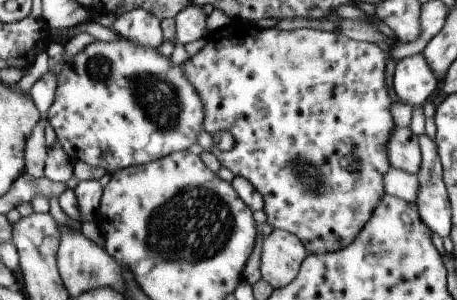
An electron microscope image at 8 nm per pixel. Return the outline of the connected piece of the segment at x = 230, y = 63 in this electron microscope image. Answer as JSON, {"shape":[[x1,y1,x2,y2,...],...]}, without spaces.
{"shape":[[237,18,232,20,231,24,212,32,206,41,204,48,190,57,182,66,205,103,205,131,212,135,216,132,229,132,235,138,235,146,229,152,217,151,222,166,229,169,235,177,250,180,265,199,264,212,267,223,273,226,273,229,281,229,298,236,309,253,334,253,351,246,373,218,376,208,387,194,385,176,392,167,389,145,397,130,394,116,392,116,395,100,392,100,390,96,388,82,386,85,384,83,388,53,385,54,384,50,375,43,356,41,337,31,324,32,324,30,312,30,312,28,294,31,276,30,273,27,261,29,252,22]]}

